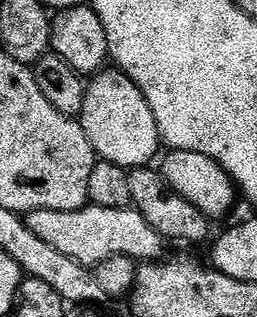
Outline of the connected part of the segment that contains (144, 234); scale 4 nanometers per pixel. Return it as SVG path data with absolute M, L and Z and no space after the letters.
M86 205L77 211L56 211L55 209L39 209L30 211L24 221L35 233L35 237L47 241L59 253L64 253L85 267L96 269L103 261L116 255L127 255L134 261L157 261L162 258L163 240L136 209L103 209Z

